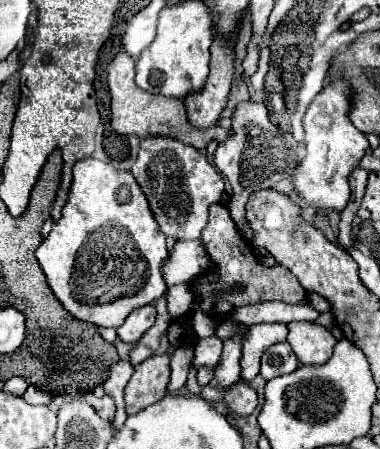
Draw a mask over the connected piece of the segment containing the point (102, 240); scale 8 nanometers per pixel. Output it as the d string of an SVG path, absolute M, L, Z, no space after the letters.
M82 159L74 165L74 181L72 181L72 187L70 187L70 195L68 195L68 201L62 209L62 217L60 221L54 225L54 229L50 231L50 235L40 243L40 247L36 249L36 257L38 257L38 263L48 279L48 285L50 289L54 291L54 295L58 297L58 301L76 317L76 319L82 319L82 321L88 321L88 323L94 323L94 325L102 325L102 327L120 327L124 323L124 319L130 315L130 311L138 309L138 307L144 307L144 305L150 305L152 301L160 299L164 293L166 293L166 283L160 275L160 263L166 259L166 237L160 235L160 227L154 219L154 213L150 211L150 205L146 201L146 195L140 191L134 175L130 171L118 171L114 169L112 165L100 161L100 159Z

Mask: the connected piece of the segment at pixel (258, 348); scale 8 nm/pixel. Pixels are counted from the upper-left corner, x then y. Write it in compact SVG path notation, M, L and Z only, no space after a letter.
M260 323L260 325L248 327L248 335L242 343L242 357L240 357L244 381L250 381L258 375L258 363L264 349L268 349L278 341L284 341L286 335L288 335L286 323Z

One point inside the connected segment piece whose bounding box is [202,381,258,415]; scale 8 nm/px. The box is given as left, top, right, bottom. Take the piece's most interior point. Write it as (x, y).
(241, 398)

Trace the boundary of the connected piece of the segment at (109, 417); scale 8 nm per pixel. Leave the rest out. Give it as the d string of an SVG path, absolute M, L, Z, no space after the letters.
M104 395L104 397L98 401L98 405L96 405L96 411L98 411L98 415L100 415L102 419L106 419L108 423L112 423L112 421L114 421L116 407L114 407L114 401L112 401L108 395Z

